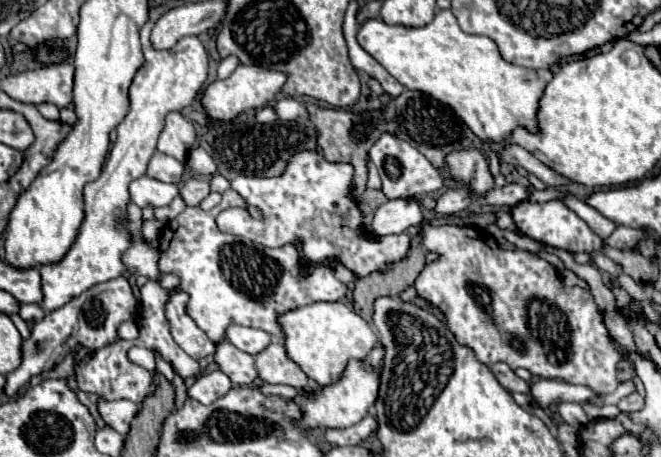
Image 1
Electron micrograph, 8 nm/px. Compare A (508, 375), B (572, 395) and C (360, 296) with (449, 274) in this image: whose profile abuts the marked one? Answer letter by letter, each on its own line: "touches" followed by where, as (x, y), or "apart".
A: touches (505, 364)
B: touches (570, 383)
C: touches (418, 274)

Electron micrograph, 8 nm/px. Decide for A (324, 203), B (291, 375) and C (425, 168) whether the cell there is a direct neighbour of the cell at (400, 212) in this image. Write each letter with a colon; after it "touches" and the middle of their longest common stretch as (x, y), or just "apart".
A: touches (389, 235)
B: apart
C: touches (401, 197)

